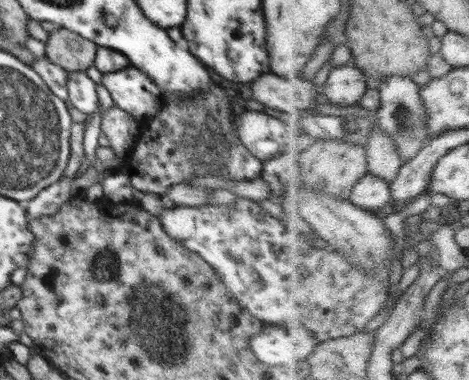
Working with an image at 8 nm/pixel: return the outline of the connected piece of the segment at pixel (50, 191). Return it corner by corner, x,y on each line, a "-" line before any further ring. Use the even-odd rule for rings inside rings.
77,175
72,178
62,176
51,186
39,191
35,198
24,202
23,207
27,210
28,217
37,219
55,215
67,201
72,199
70,184
75,177

